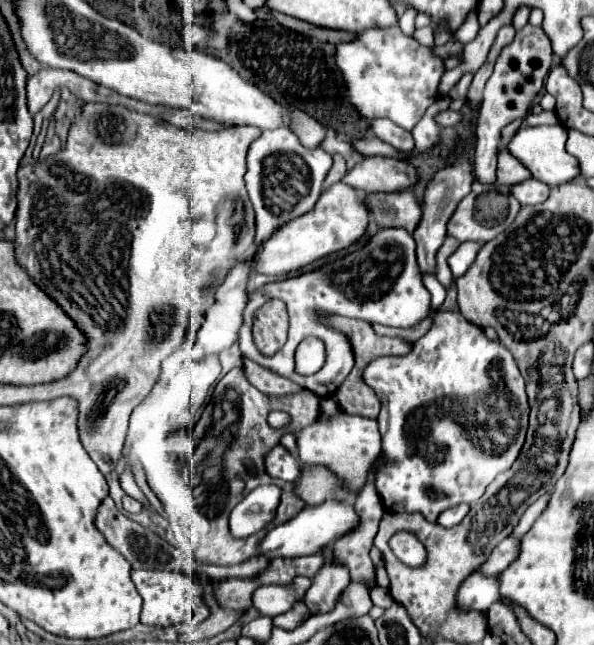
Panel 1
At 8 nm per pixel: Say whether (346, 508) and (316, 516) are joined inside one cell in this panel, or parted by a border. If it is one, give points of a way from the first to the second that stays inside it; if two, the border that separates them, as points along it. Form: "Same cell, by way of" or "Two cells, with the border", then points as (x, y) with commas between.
Same cell, by way of (331, 521)

